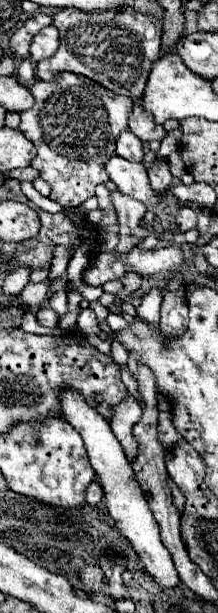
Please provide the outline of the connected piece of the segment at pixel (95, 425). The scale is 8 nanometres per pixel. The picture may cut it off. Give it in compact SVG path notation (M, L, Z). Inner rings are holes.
M62 391L60 395L62 399L62 411L64 411L64 419L80 433L86 449L88 449L88 457L90 457L90 465L98 475L98 481L104 489L104 497L106 497L106 511L114 521L114 527L130 541L132 549L138 553L146 573L164 589L174 589L180 583L180 577L174 569L172 557L168 553L168 549L162 545L160 541L160 529L158 523L152 517L152 511L148 507L148 501L142 493L142 487L138 485L132 465L126 461L122 447L118 445L118 439L114 437L110 423L96 413L90 405L86 405L84 397L80 397L78 391Z

